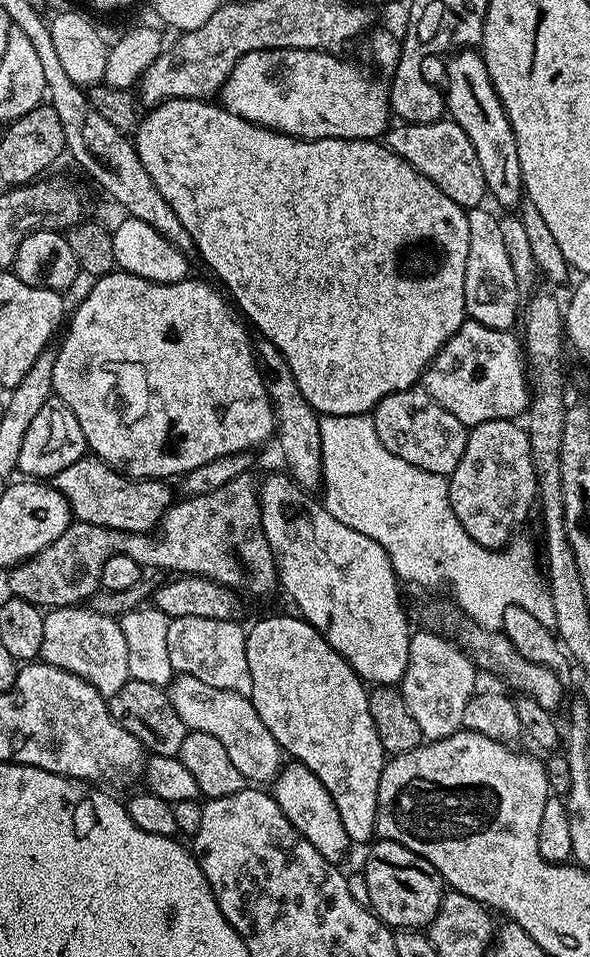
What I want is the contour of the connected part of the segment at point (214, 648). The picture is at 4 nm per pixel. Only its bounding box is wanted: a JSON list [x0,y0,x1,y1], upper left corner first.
[166,618,252,697]

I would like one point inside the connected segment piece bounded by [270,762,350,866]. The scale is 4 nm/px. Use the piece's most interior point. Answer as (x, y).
(300, 796)

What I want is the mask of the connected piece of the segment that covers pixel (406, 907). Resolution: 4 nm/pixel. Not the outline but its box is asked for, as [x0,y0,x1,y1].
[362,839,446,930]

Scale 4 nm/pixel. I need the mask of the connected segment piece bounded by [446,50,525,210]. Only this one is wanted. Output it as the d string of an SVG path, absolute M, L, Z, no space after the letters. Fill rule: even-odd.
M460 50L449 55L448 88L446 87L446 112L474 142L482 174L488 183L488 196L496 199L504 210L519 209L524 195L522 166L518 163L518 142L508 121L506 110L494 90L494 82L486 70L483 55L476 50Z

